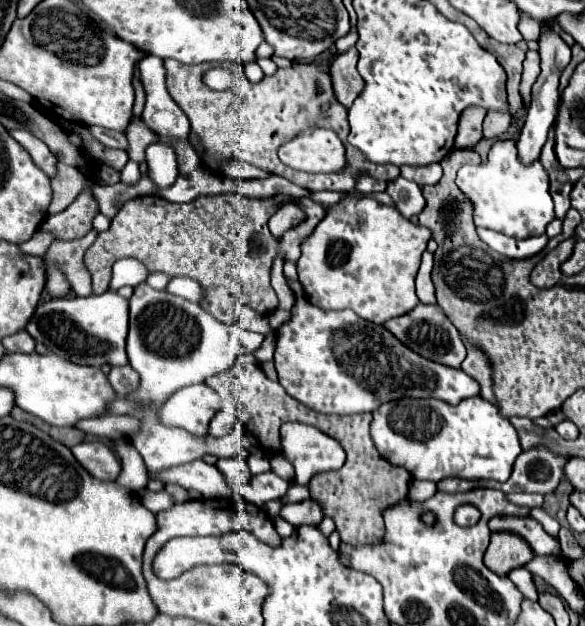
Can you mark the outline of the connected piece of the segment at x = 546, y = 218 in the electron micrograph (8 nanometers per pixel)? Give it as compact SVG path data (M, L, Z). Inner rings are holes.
M498 141L490 153L486 165L464 165L458 171L458 187L474 203L474 223L488 227L510 237L542 235L546 225L554 219L554 203L548 191L548 173L536 161L534 165L522 165L516 157L514 141Z

